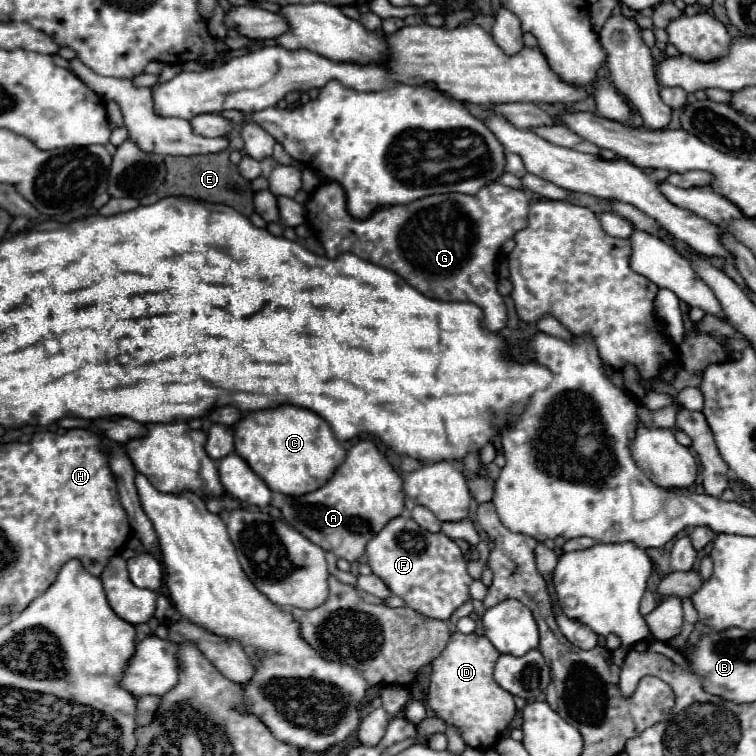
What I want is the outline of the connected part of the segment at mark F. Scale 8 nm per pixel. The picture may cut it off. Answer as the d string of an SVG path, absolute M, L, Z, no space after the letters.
M408 514L392 518L368 542L366 556L372 572L386 582L390 592L422 616L448 620L458 606L470 600L468 584L472 584L472 578L466 572L466 560L456 542L442 532L432 534L420 528Z

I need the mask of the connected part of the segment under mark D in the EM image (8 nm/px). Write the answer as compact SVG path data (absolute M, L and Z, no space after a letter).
M454 632L446 648L432 662L428 706L438 718L458 730L466 746L476 750L488 750L496 746L500 732L512 722L516 712L514 696L500 688L492 678L498 656L500 652L486 636Z

